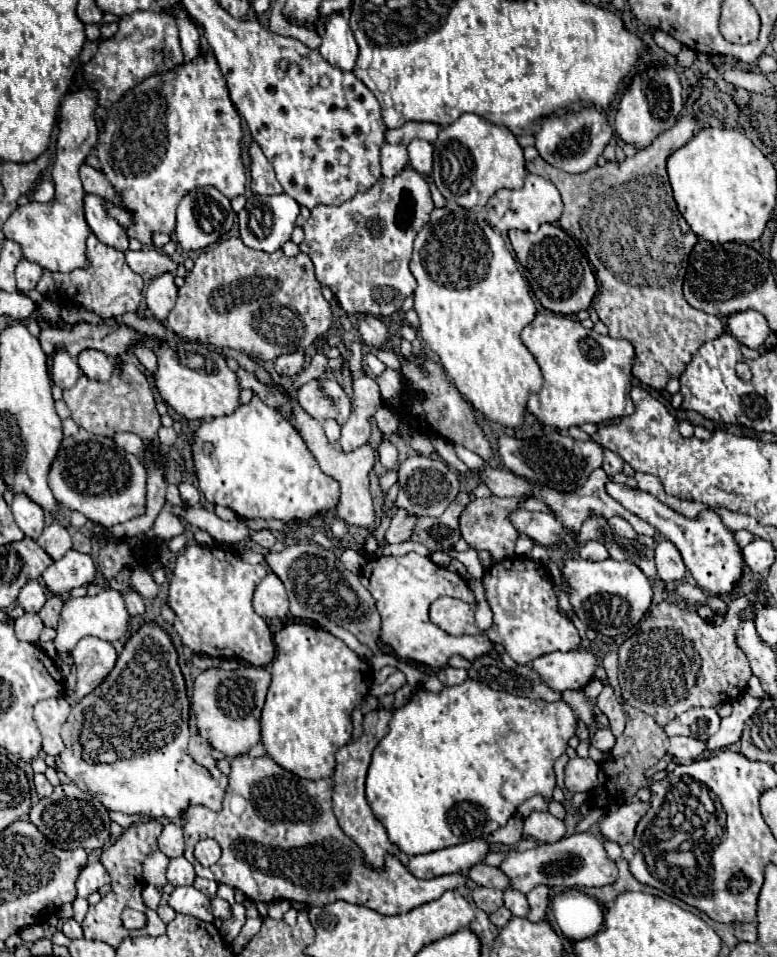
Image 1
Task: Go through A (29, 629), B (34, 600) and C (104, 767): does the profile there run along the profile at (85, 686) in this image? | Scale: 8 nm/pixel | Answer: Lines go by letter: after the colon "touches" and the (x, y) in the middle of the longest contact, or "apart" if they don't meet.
A: apart
B: apart
C: touches (102, 680)

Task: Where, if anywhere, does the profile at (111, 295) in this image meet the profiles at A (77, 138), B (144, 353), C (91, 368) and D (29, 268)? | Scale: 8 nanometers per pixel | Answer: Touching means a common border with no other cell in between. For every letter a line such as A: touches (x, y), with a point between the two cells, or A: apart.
A: touches (78, 268)
B: apart
C: apart
D: touches (39, 279)

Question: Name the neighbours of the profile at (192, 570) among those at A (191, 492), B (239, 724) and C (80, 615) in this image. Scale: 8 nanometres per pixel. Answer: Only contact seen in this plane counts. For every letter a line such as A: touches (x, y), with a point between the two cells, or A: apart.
A: apart
B: touches (254, 665)
C: apart

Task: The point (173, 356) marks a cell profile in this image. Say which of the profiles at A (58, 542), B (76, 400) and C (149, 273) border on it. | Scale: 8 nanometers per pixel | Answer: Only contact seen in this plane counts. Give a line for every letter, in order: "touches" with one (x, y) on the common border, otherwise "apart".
A: apart
B: touches (152, 385)
C: apart

